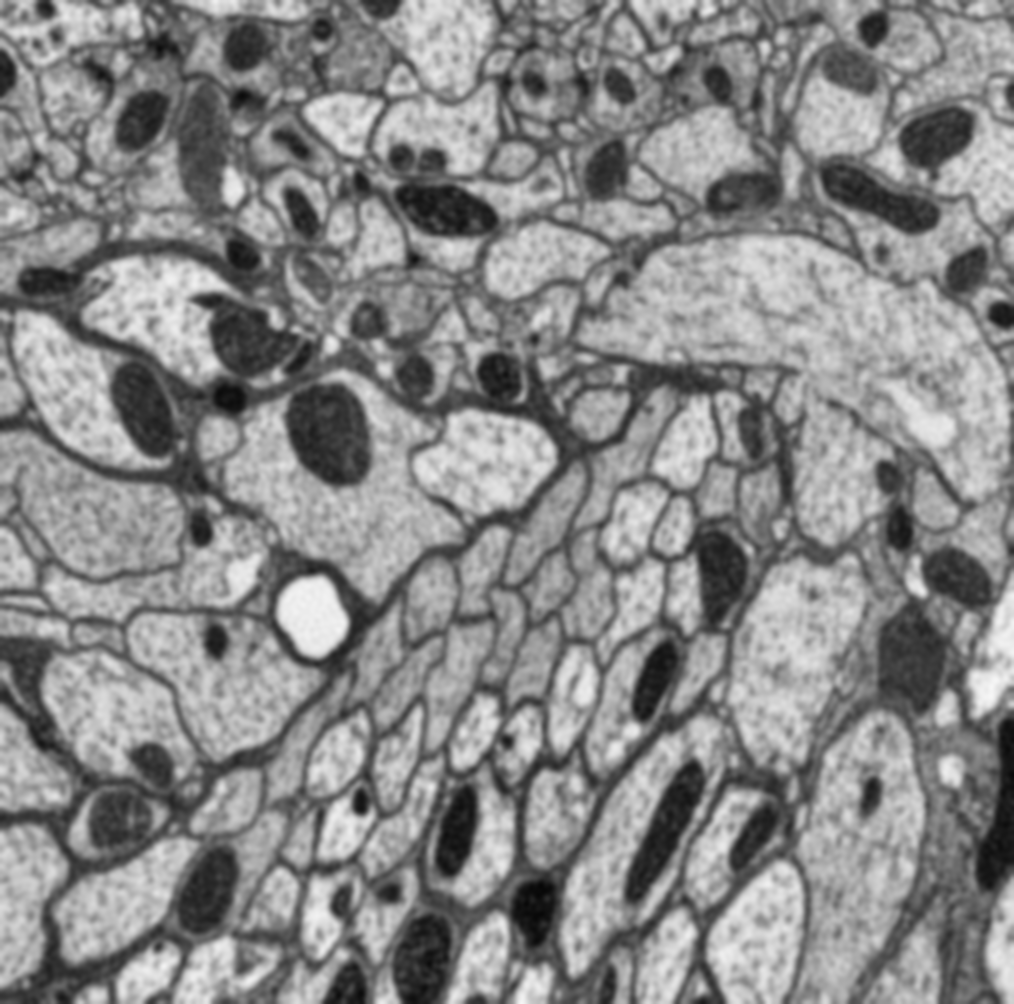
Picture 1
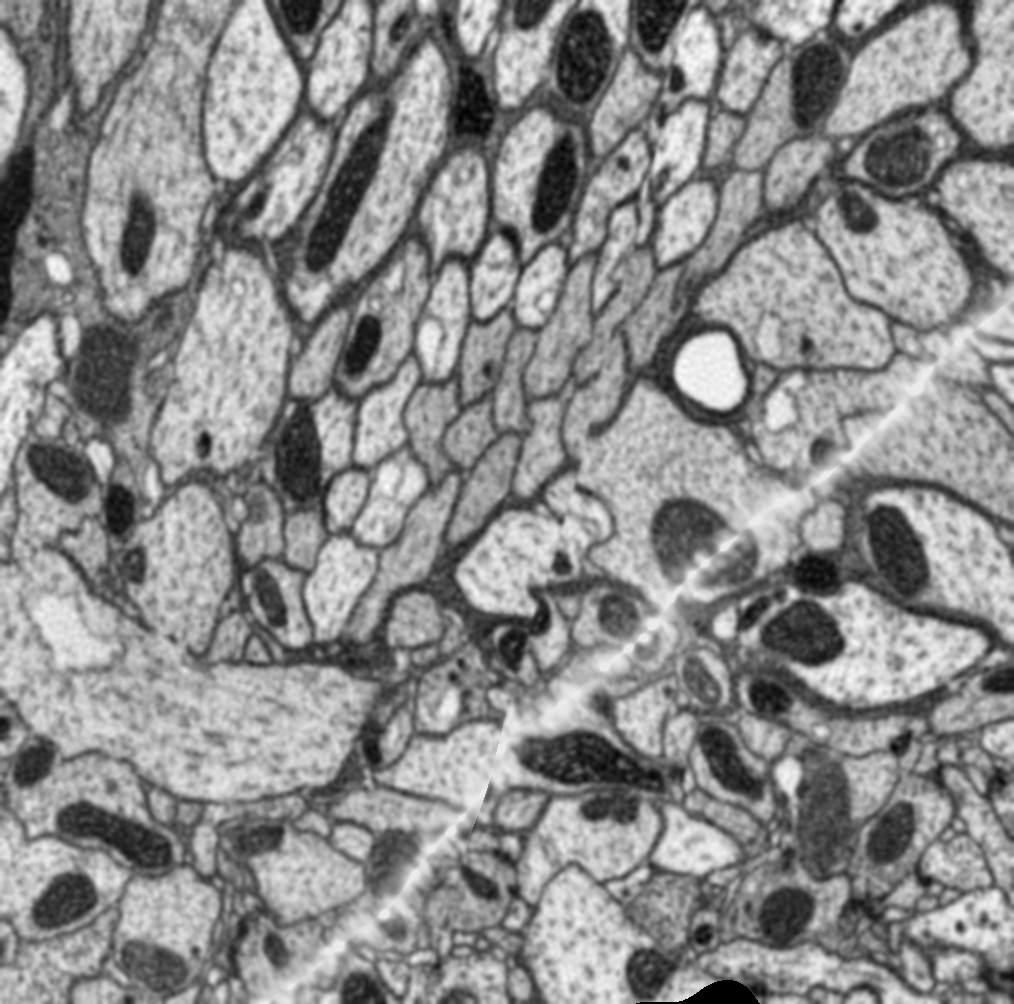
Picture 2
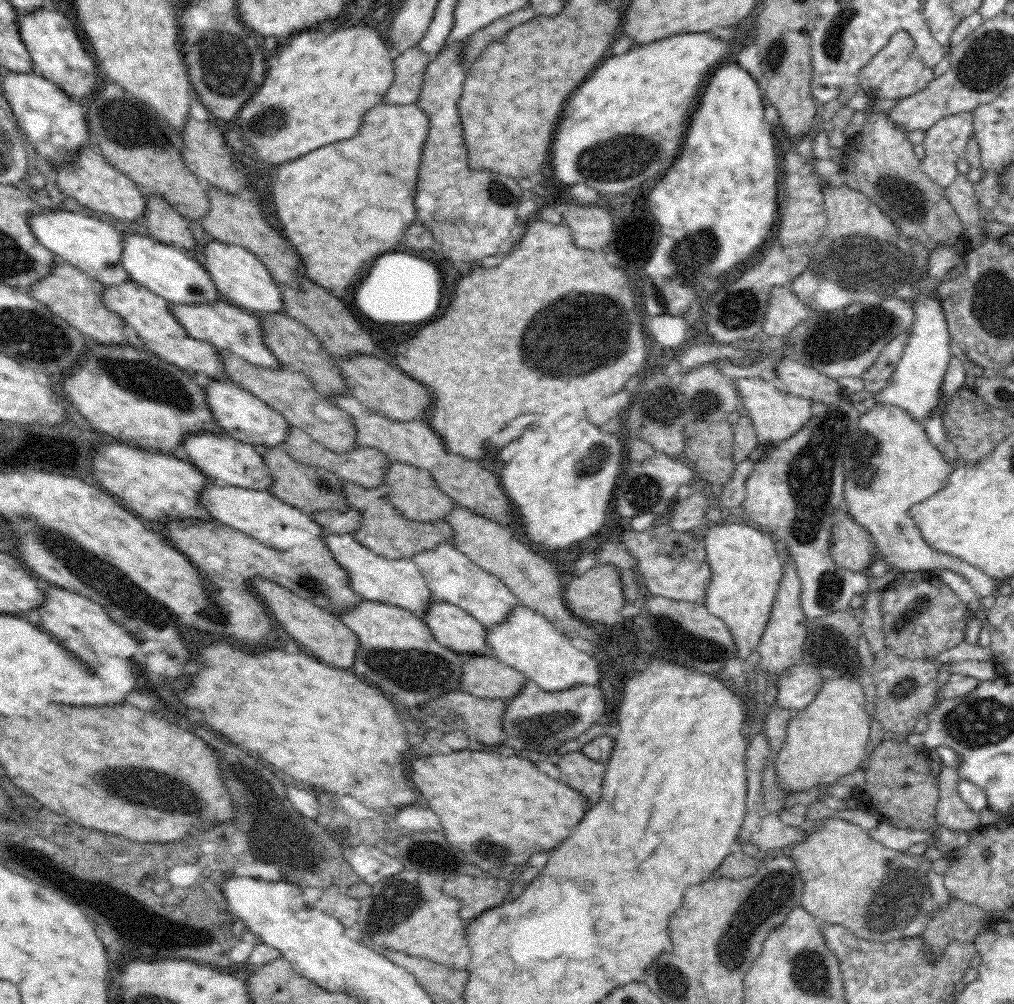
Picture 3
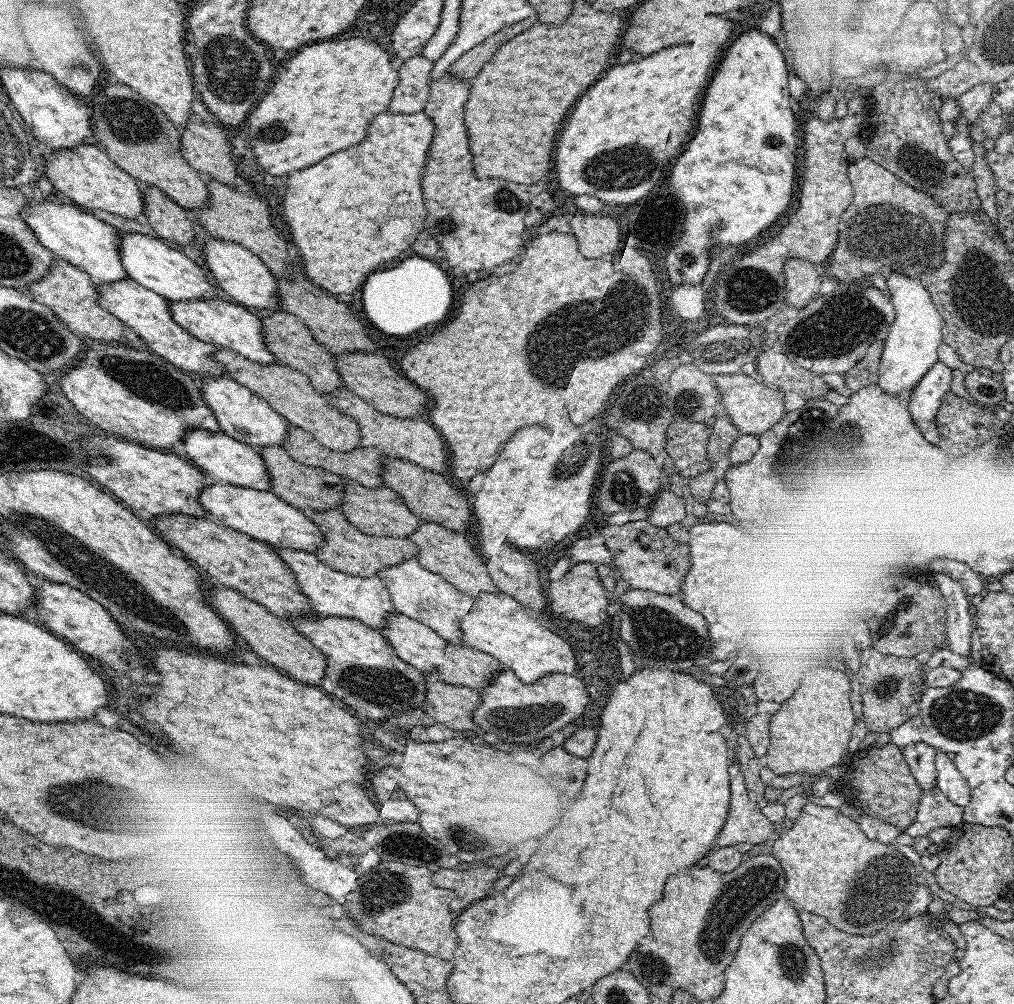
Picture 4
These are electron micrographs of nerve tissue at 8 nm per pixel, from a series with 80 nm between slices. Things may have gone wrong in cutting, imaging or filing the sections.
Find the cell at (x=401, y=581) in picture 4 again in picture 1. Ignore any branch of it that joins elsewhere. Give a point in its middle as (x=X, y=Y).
(x=625, y=539)

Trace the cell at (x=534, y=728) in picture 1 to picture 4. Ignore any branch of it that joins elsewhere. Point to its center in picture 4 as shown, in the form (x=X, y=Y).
(x=236, y=463)

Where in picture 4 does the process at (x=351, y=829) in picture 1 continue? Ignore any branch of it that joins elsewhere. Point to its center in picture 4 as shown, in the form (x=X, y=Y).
(x=149, y=261)

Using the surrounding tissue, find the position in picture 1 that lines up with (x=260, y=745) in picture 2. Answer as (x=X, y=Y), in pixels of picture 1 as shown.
(x=731, y=290)

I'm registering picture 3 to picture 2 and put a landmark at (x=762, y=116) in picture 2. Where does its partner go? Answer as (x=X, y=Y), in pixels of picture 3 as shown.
(x=165, y=191)

